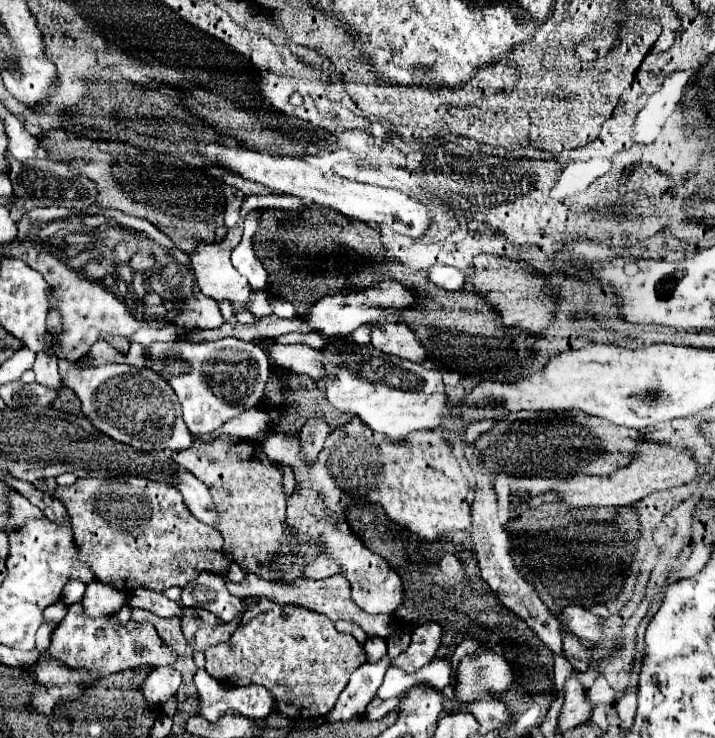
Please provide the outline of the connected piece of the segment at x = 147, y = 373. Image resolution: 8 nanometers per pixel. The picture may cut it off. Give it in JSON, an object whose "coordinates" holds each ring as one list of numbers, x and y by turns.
{"coordinates":[[60,361,60,373,66,385,76,391,84,417,114,441,136,449,186,449,192,445,176,393,166,385,166,379,152,369,136,369,128,363,106,363,90,369,78,369,74,363]]}

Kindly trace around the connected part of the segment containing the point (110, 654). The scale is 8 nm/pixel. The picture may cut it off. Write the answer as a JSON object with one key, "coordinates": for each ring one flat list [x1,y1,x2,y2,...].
{"coordinates":[[82,603,70,605,66,617,52,633,52,649,48,657,42,657,32,667,32,677,40,683,40,687,32,695,32,707,38,713,48,715,60,699,76,699,80,695,80,673,68,677,68,667,86,669,92,675,106,677,124,669,140,669,144,665,172,665,176,661,176,651,164,647,152,623,128,621,122,625,116,615,104,617,88,617,84,613]]}

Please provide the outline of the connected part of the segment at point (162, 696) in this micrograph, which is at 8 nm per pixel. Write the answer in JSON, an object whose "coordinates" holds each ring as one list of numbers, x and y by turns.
{"coordinates":[[156,667,140,681,140,691,150,705,164,705,170,697,176,695,180,683,180,671,174,667]]}

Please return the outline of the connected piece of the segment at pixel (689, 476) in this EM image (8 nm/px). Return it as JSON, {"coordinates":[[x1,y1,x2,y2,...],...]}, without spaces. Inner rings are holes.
{"coordinates":[[650,441,638,445,634,449,634,461,612,475,596,477,596,475,574,475,566,483,556,483,554,491,560,495,560,501,570,507,608,507,608,505,634,505,642,501,646,495,662,489,672,489,678,485,688,485,698,477,698,463,692,451,674,449,666,443]]}

